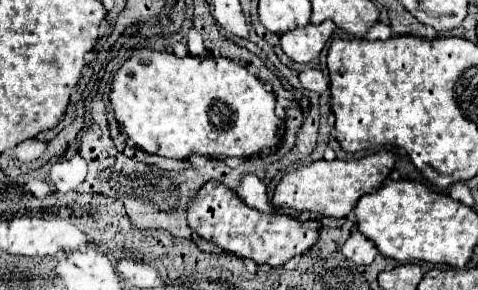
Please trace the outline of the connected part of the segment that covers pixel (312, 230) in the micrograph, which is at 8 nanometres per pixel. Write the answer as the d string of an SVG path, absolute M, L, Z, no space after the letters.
M219 181L203 185L203 191L199 191L195 203L191 203L191 211L187 211L187 219L191 229L201 239L217 245L221 251L229 251L237 257L247 257L259 265L265 263L271 267L281 267L289 259L311 249L317 243L321 231L319 221L297 221L287 215L251 209L239 199L235 191Z

